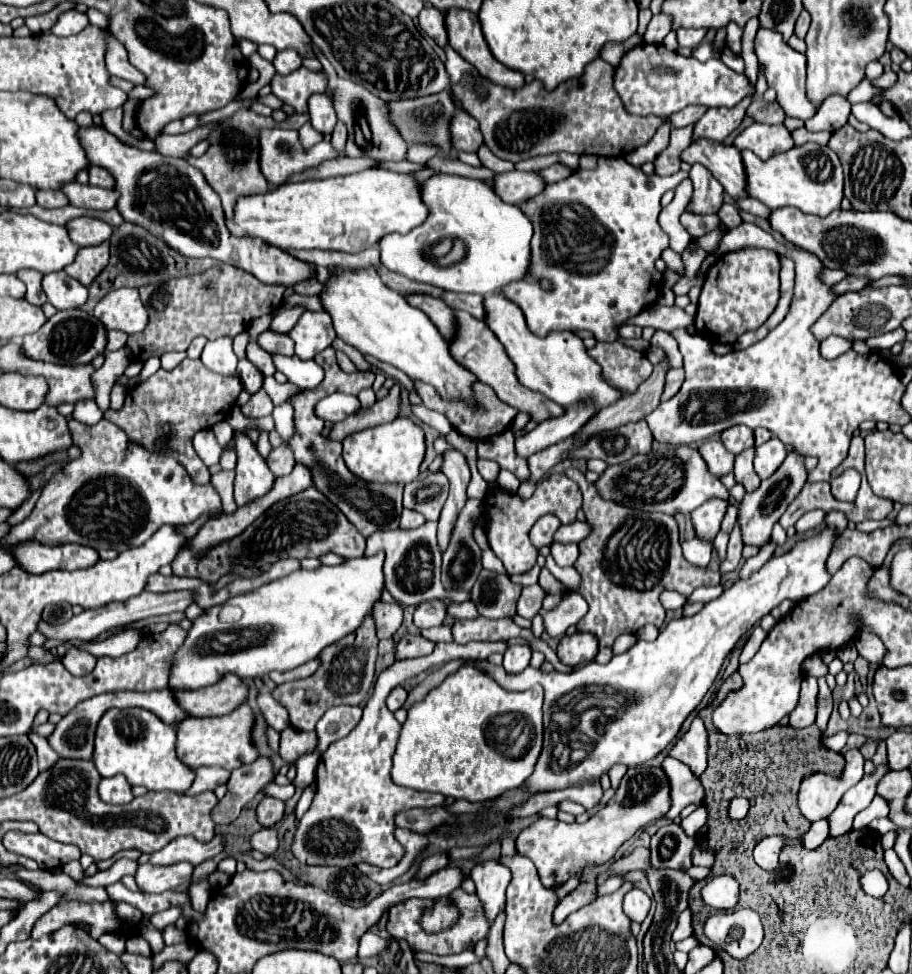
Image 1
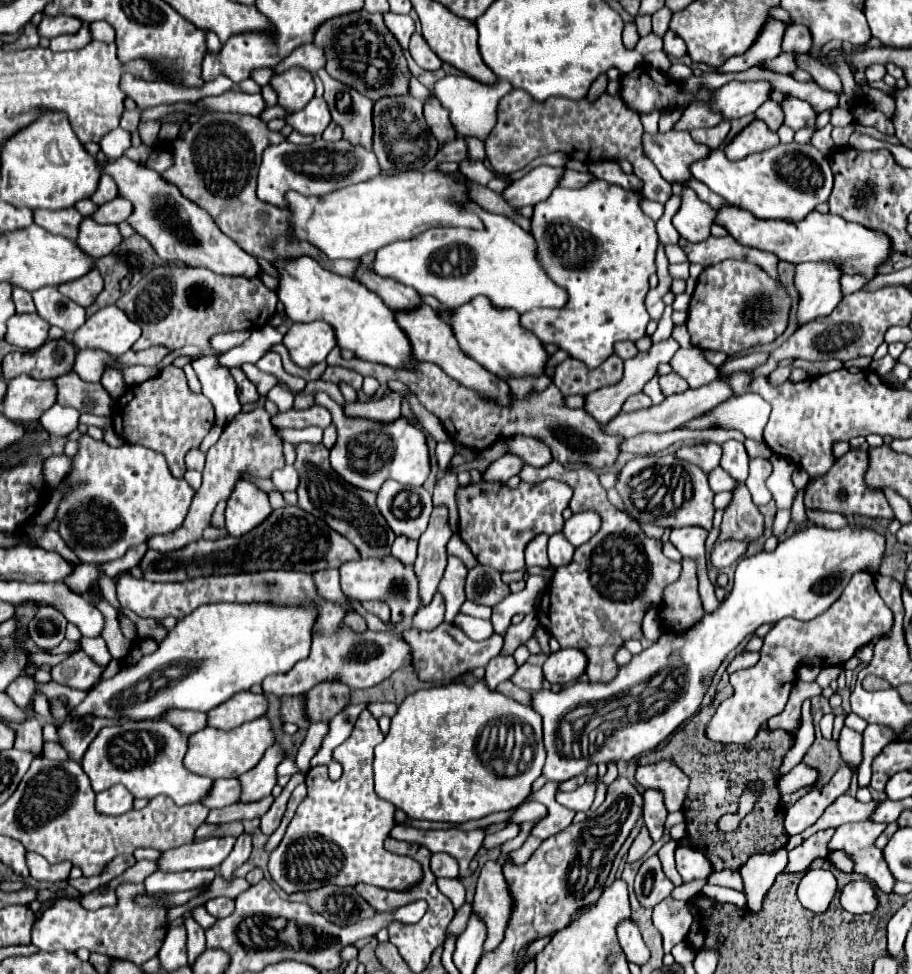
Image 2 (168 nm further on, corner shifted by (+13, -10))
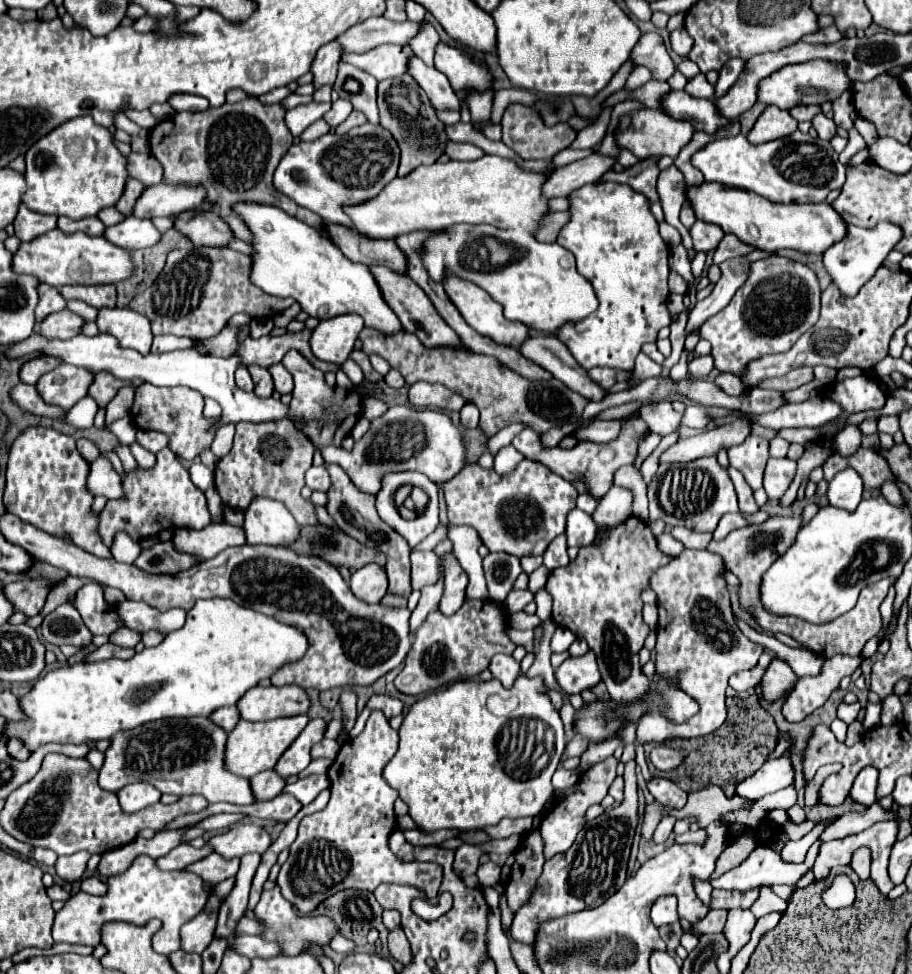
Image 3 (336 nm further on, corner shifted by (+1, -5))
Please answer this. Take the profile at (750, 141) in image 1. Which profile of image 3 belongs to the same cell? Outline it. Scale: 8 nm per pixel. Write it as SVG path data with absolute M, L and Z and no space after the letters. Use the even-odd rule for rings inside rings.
M768 105L764 109L764 113L758 117L756 125L752 127L748 141L752 145L760 145L764 141L772 141L772 139L780 139L780 137L788 137L792 131L796 131L796 121L788 115L788 111Z

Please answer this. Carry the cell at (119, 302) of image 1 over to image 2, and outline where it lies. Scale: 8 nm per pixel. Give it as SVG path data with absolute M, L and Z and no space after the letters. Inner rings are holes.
M106 306L72 334L76 348L100 348L112 356L122 356L140 338L140 326L132 322L120 308Z

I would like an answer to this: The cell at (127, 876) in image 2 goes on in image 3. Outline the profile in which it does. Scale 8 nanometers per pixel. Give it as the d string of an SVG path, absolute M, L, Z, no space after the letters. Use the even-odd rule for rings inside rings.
M178 845L176 849L172 849L168 855L158 857L156 859L156 867L160 871L176 871L176 869L184 869L186 865L210 855L212 849L208 845L204 845L202 849L194 849L190 845Z

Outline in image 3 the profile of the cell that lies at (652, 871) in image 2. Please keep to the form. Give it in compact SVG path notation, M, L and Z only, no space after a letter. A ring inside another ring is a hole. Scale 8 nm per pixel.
M672 895L658 897L658 899L654 901L652 909L650 909L650 917L652 917L652 923L654 923L656 927L678 921L678 913L676 913L676 897L672 897Z

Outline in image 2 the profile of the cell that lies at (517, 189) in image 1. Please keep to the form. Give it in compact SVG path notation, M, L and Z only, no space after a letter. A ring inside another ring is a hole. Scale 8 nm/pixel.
M538 166L532 172L528 172L524 178L512 182L502 196L514 206L534 206L542 200L546 200L552 190L560 184L566 168L552 168L552 166Z

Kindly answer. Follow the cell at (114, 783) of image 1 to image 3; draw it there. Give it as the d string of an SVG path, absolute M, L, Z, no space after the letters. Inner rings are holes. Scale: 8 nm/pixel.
M130 783L122 787L118 793L118 801L124 813L136 813L148 805L154 805L160 801L160 791L156 791L148 783Z

